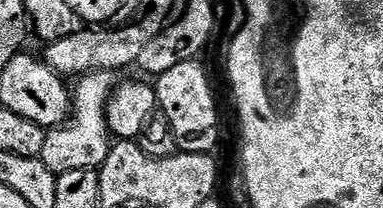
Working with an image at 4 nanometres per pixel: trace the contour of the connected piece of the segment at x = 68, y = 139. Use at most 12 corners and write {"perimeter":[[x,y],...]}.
{"perimeter":[[111,71],[75,80],[70,118],[39,159],[55,175],[99,169],[110,132]]}

